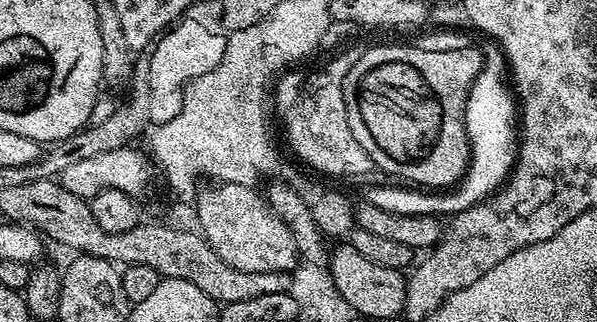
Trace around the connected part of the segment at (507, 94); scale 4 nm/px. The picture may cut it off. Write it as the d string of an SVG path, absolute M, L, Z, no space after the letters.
M501 53L485 55L482 70L476 76L466 101L466 131L470 141L470 165L457 185L449 192L439 193L442 195L431 202L398 202L396 187L374 186L364 194L365 201L388 212L453 216L462 210L472 208L478 202L483 202L505 183L514 168L520 130L516 125L516 98L508 85L508 63Z

